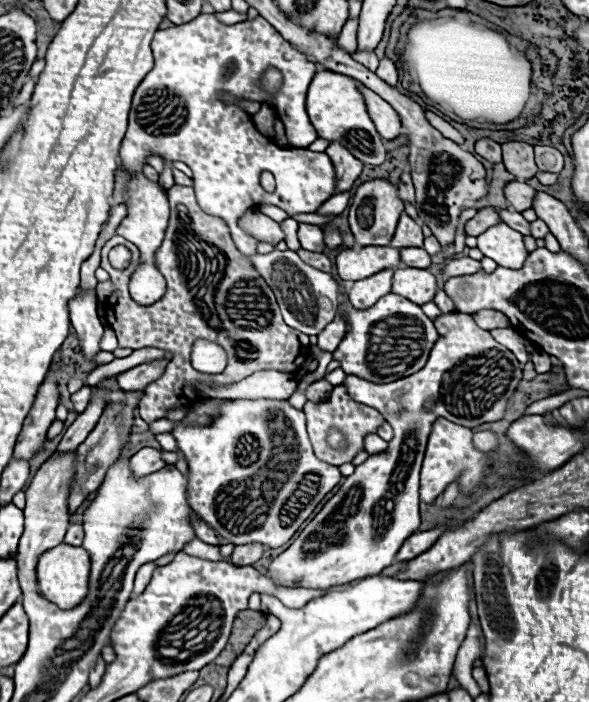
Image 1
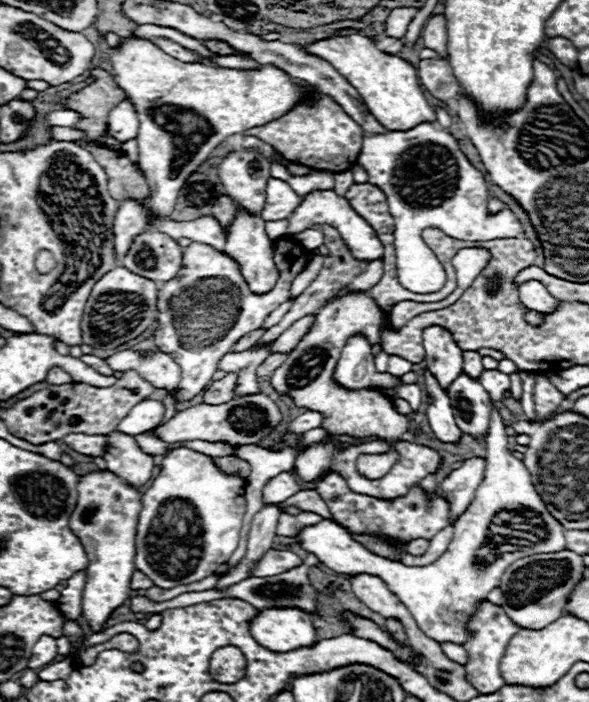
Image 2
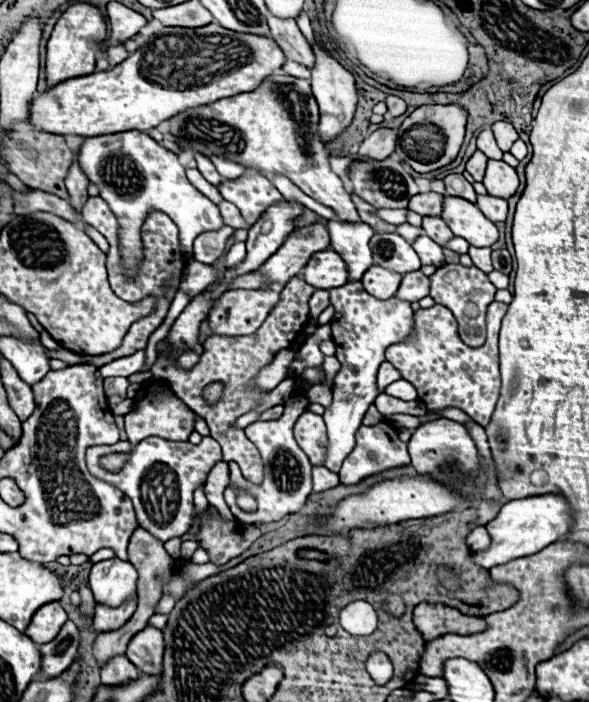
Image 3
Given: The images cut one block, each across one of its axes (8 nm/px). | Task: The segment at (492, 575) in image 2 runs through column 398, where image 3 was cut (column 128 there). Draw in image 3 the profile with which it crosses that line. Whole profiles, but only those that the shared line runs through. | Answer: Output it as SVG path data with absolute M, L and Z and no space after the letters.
M120 558L96 562L90 570L90 588L98 604L122 604L128 598L136 596L138 572L130 562Z

